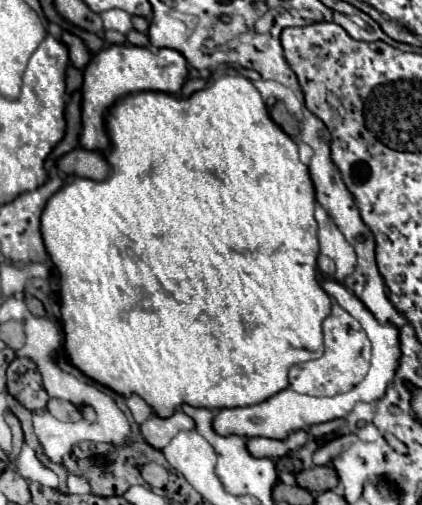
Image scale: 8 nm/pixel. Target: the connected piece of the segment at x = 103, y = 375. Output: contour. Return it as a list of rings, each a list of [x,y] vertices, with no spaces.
[[[220,76],[212,82],[212,86],[194,92],[190,98],[186,100],[178,100],[176,96],[164,94],[164,92],[138,92],[138,94],[130,94],[122,100],[118,100],[108,116],[106,116],[106,126],[108,126],[108,136],[112,140],[112,150],[108,154],[108,164],[112,168],[110,176],[106,180],[88,180],[88,178],[74,178],[70,184],[62,186],[46,204],[44,212],[42,212],[42,238],[46,244],[46,250],[56,266],[58,278],[60,278],[60,306],[62,306],[62,326],[64,326],[64,336],[66,336],[66,354],[70,358],[70,362],[74,366],[78,366],[86,376],[90,376],[92,380],[108,386],[110,390],[122,394],[122,396],[130,396],[130,394],[138,394],[142,396],[152,410],[158,416],[170,416],[176,408],[180,408],[182,404],[190,404],[190,406],[200,406],[200,408],[236,408],[236,406],[252,406],[256,402],[264,402],[264,398],[270,398],[272,394],[284,390],[288,386],[288,368],[292,364],[298,362],[308,362],[314,360],[322,354],[322,320],[330,314],[330,296],[324,292],[324,288],[320,286],[318,278],[316,278],[316,258],[318,258],[318,224],[314,220],[314,186],[312,180],[308,176],[308,168],[300,162],[298,158],[298,146],[294,144],[294,140],[290,136],[286,136],[272,120],[270,114],[266,110],[266,104],[260,96],[260,92],[256,90],[256,86],[244,78],[244,76]]]

